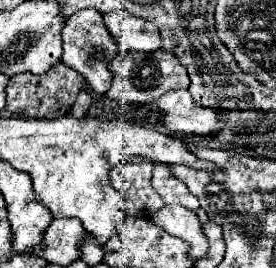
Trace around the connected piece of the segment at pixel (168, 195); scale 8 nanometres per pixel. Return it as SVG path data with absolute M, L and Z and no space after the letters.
M153 166L153 188L161 194L165 204L183 204L191 208L193 212L199 210L199 200L185 188L185 182L173 176L173 172L167 166Z

